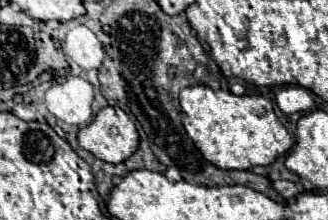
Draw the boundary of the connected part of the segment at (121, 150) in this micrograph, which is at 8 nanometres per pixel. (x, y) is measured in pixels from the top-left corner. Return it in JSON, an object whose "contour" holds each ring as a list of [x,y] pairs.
{"contour":[[[104,107],[90,125],[80,129],[78,143],[94,157],[116,165],[138,149],[138,131],[120,107]]]}

